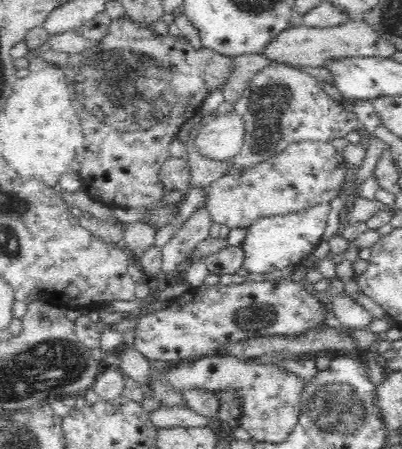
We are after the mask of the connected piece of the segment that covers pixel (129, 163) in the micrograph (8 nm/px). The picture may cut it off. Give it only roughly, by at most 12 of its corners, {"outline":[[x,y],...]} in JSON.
{"outline":[[126,17],[63,71],[82,189],[170,222],[158,171],[228,56]]}

